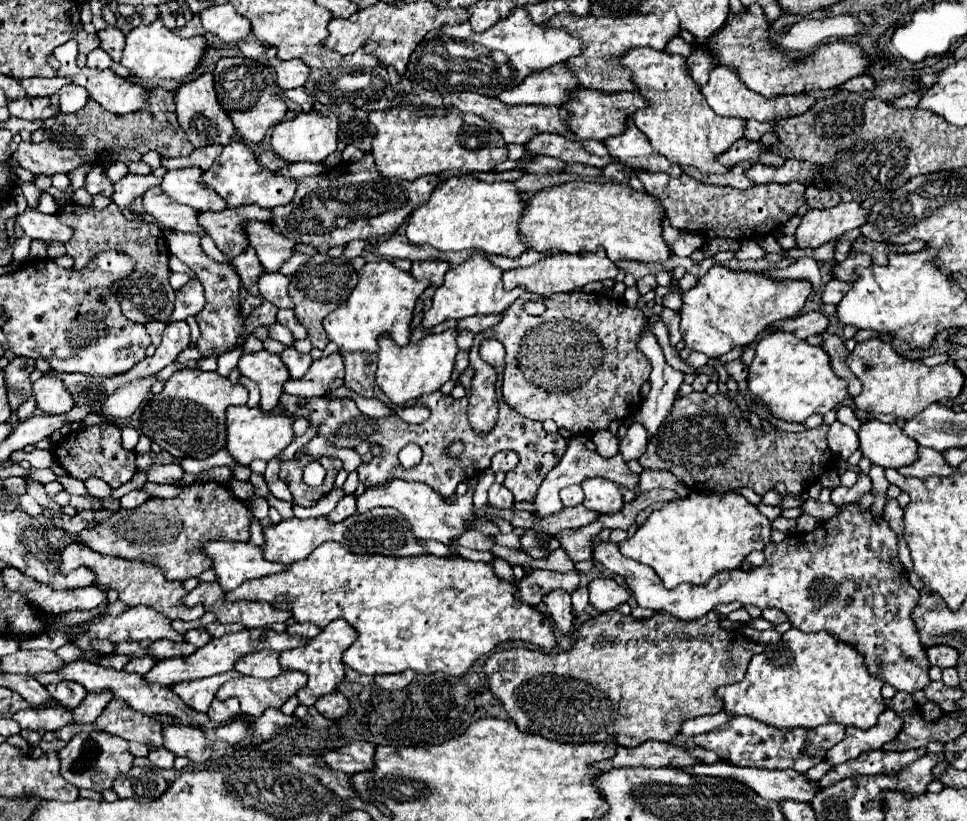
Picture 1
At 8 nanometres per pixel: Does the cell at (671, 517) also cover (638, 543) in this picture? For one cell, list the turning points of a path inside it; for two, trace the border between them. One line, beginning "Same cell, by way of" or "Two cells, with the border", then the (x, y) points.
Same cell, by way of (662, 531)

